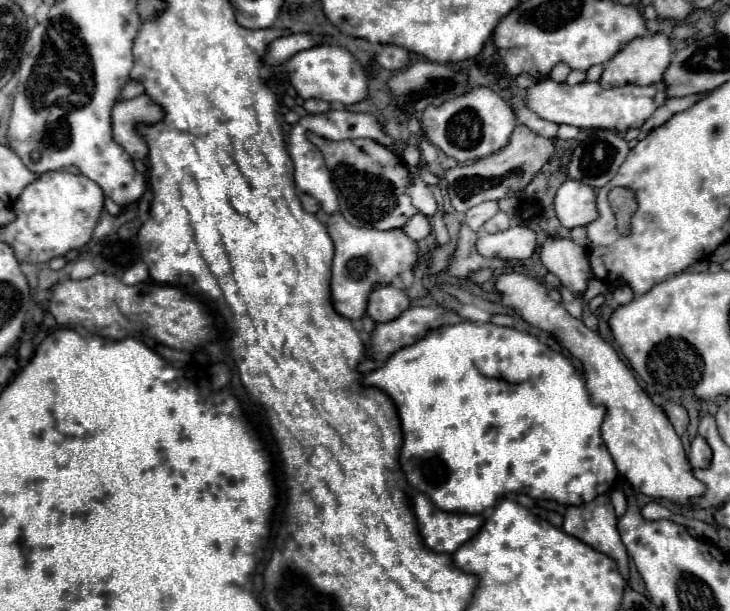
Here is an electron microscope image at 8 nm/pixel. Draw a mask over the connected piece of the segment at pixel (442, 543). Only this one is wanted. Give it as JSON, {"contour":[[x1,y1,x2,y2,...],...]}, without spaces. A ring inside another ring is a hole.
{"contour":[[426,494,414,496,414,512,426,546,434,552,456,552,484,524,482,516,444,512]]}

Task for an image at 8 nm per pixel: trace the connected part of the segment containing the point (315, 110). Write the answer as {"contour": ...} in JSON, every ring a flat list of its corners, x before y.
{"contour":[[310,98,310,100,304,102,304,108,306,108,308,114,322,114,330,108,330,104,324,102,324,100,318,100,318,98]]}

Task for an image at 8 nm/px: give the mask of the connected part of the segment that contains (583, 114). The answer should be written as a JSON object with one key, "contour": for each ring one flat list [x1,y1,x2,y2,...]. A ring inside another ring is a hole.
{"contour":[[548,78,528,88,524,92,524,100,528,108,544,120,550,120,556,124,572,124,578,128,616,130,624,134,632,128,640,128,656,112,656,108,660,108,668,100,668,94,664,94,664,82,658,82,652,86,626,84,626,86,606,90,598,82,590,82,590,84,582,82,576,86,568,86]]}

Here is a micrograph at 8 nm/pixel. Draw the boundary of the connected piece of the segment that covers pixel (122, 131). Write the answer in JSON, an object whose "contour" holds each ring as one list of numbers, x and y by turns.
{"contour":[[140,94,126,102,118,102,112,112,114,140,132,158,144,160,148,154,148,144,136,132,136,124,158,124,162,118,164,118,164,108,146,94]]}

